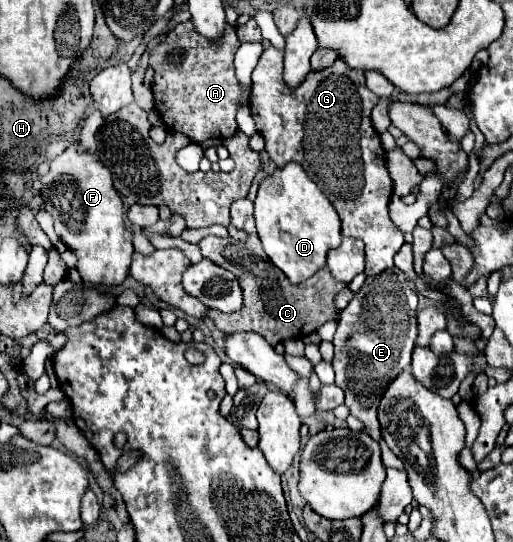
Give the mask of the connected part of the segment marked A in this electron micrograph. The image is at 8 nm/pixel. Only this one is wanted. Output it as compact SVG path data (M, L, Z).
M190 20L180 22L160 44L150 48L148 62L154 70L154 112L166 128L188 136L196 144L208 138L226 140L238 130L236 108L248 98L234 74L234 54L238 48L240 40L234 26L228 26L224 36L212 44L194 30Z

